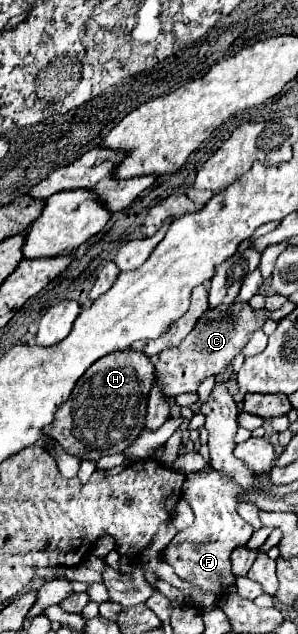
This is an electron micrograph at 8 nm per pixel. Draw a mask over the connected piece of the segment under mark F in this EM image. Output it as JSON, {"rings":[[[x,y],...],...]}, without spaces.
{"rings":[[[215,470],[187,474],[183,482],[183,498],[189,502],[195,522],[191,528],[179,532],[171,540],[171,544],[165,548],[165,560],[173,566],[179,578],[193,578],[193,584],[205,592],[221,594],[235,582],[229,556],[237,546],[249,542],[253,528],[237,514],[239,500],[235,500],[233,482],[223,482]]]}

